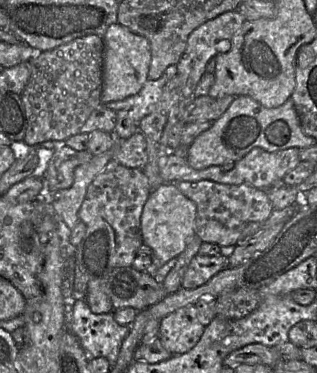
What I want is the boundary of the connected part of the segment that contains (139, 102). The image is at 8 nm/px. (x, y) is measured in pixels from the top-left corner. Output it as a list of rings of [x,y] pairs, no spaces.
[[[164,74],[157,80],[148,79],[137,94],[101,105],[115,112],[125,110],[134,122],[140,123],[144,117],[155,110],[167,82]]]

